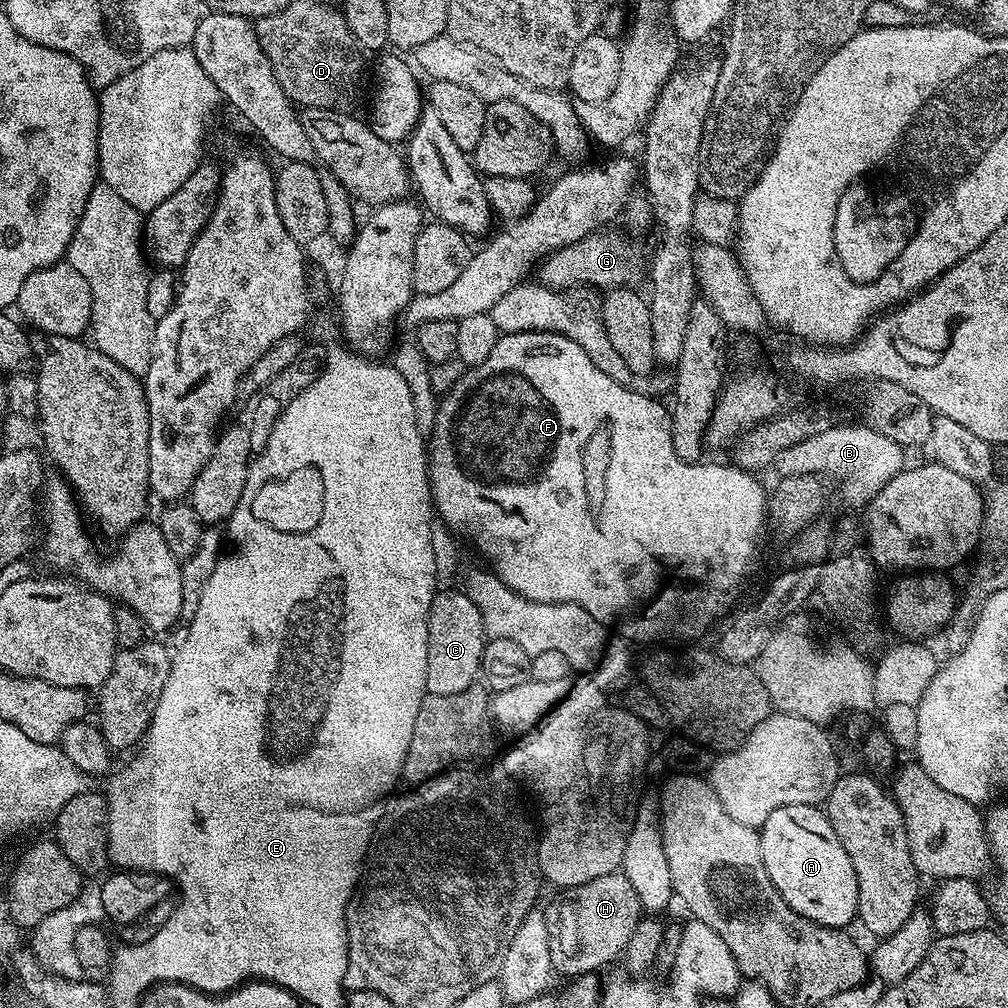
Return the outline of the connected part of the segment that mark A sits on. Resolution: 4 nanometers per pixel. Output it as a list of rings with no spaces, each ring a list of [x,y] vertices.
[[[814,804],[802,806],[782,806],[766,818],[766,822],[758,829],[762,862],[766,866],[766,874],[770,874],[770,882],[782,894],[786,906],[802,918],[827,928],[847,929],[851,920],[858,916],[858,874],[854,874],[854,862],[850,862],[850,854],[846,854],[846,846],[834,834],[834,826],[830,826],[830,818],[823,807]]]

